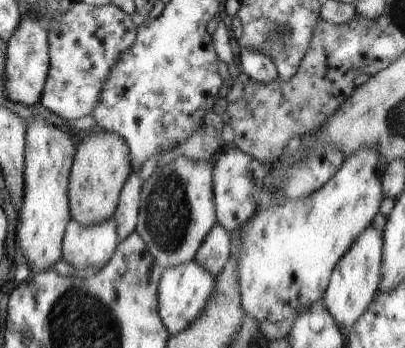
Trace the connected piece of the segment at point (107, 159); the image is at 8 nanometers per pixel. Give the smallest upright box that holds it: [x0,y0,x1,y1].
[67,130,131,226]

